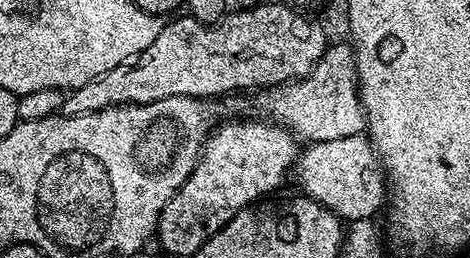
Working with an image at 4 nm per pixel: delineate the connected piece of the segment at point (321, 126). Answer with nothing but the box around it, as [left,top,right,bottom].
[265,41,366,143]

